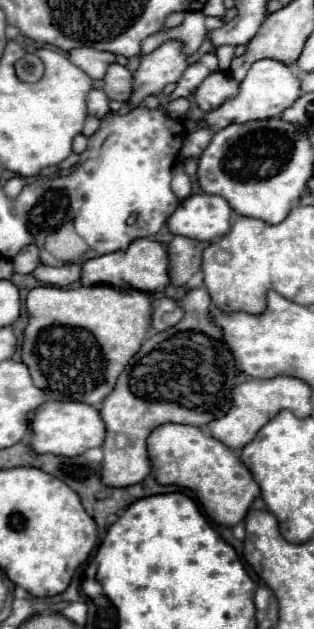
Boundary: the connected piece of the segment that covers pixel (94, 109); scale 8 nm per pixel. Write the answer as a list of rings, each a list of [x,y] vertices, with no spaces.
[[[91,90],[87,94],[87,108],[91,116],[103,118],[109,112],[109,98],[105,96],[103,90]]]

